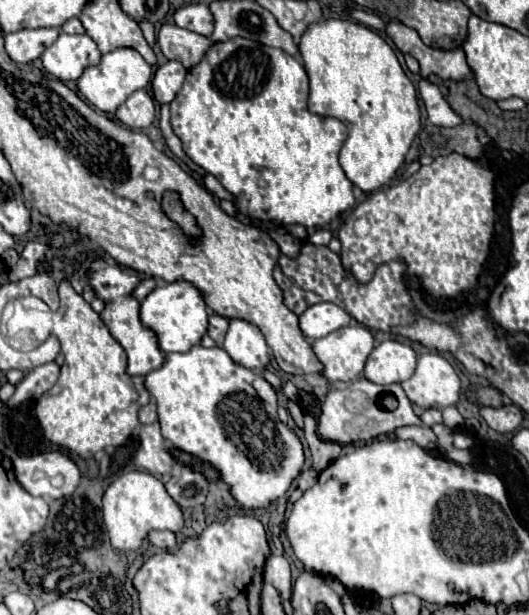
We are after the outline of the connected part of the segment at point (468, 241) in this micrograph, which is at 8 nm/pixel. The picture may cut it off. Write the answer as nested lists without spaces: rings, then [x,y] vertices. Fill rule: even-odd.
[[[449,154],[437,158],[429,166],[421,166],[413,176],[405,178],[403,182],[383,188],[373,196],[369,194],[365,202],[361,202],[355,210],[349,212],[339,230],[343,266],[357,278],[357,282],[365,284],[371,280],[373,272],[381,264],[401,260],[407,266],[407,274],[417,276],[431,296],[435,298],[459,296],[461,292],[475,286],[483,262],[490,252],[497,218],[493,182],[494,174],[491,170],[477,166],[477,162],[461,154]],[[359,218],[367,218],[369,222],[369,232],[365,236],[359,236],[353,228]]]

